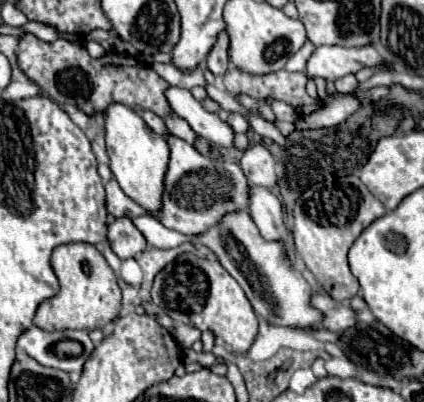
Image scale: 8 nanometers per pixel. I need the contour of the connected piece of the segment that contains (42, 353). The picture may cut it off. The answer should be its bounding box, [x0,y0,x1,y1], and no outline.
[17,326,95,372]

